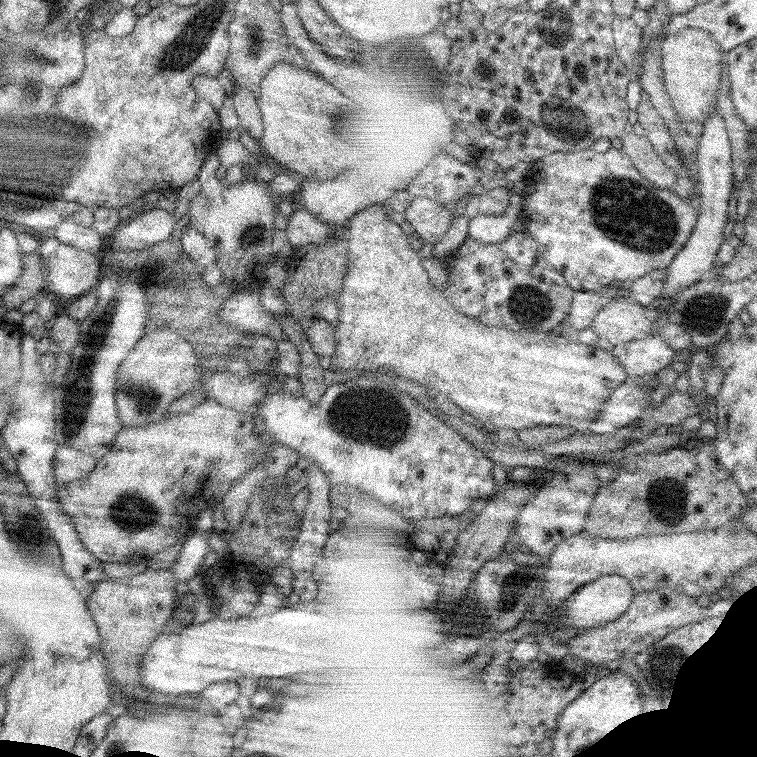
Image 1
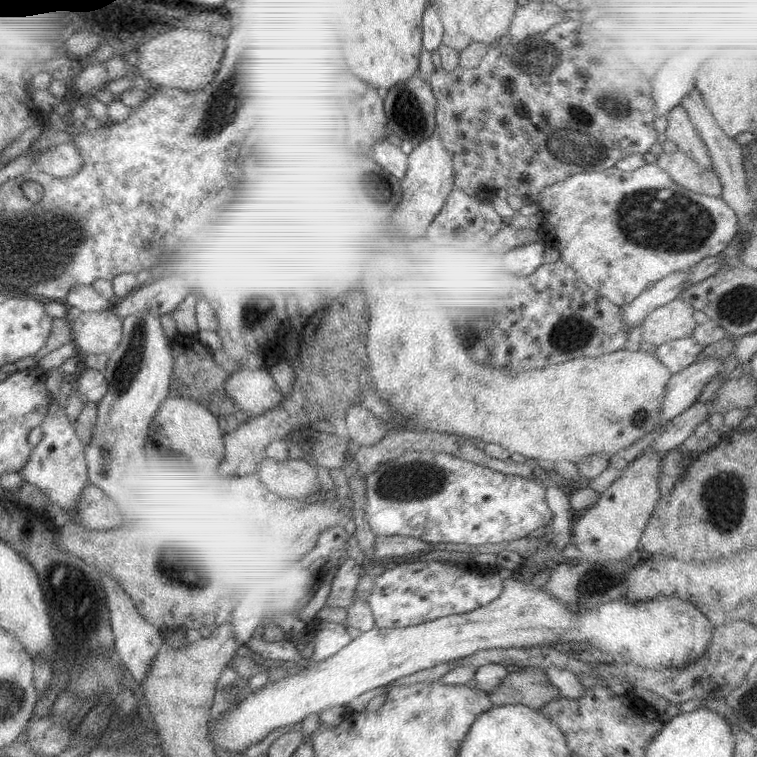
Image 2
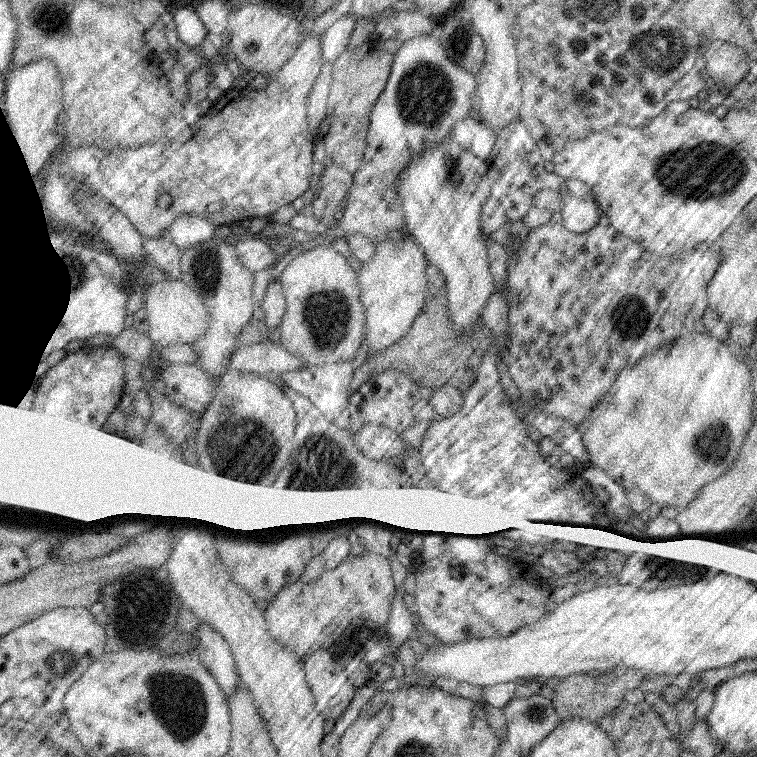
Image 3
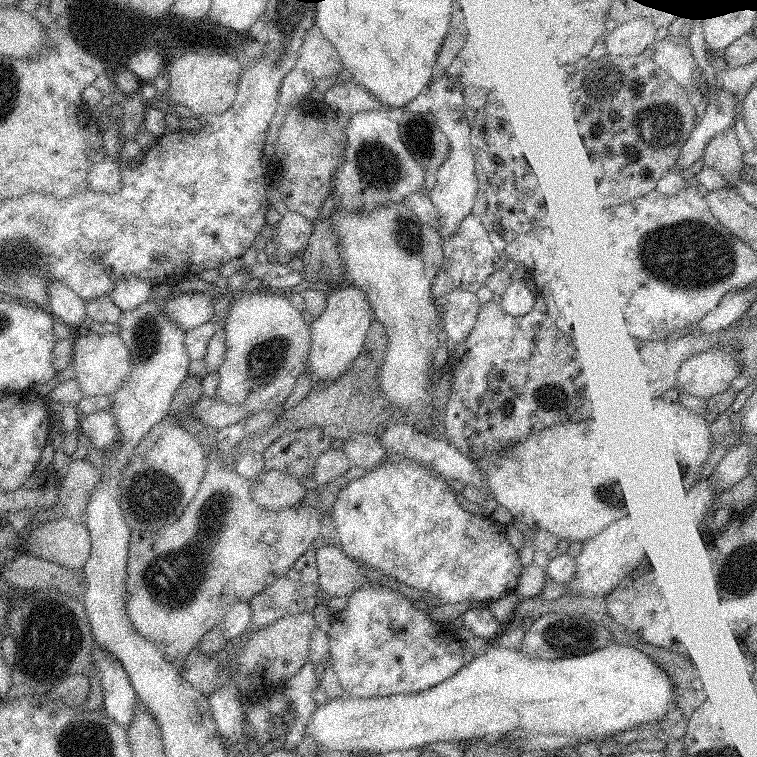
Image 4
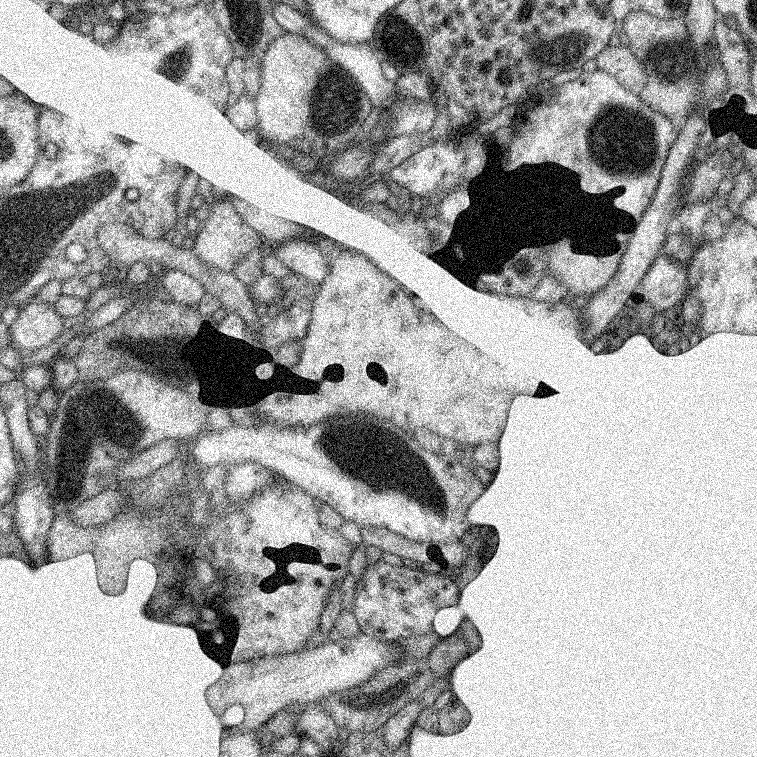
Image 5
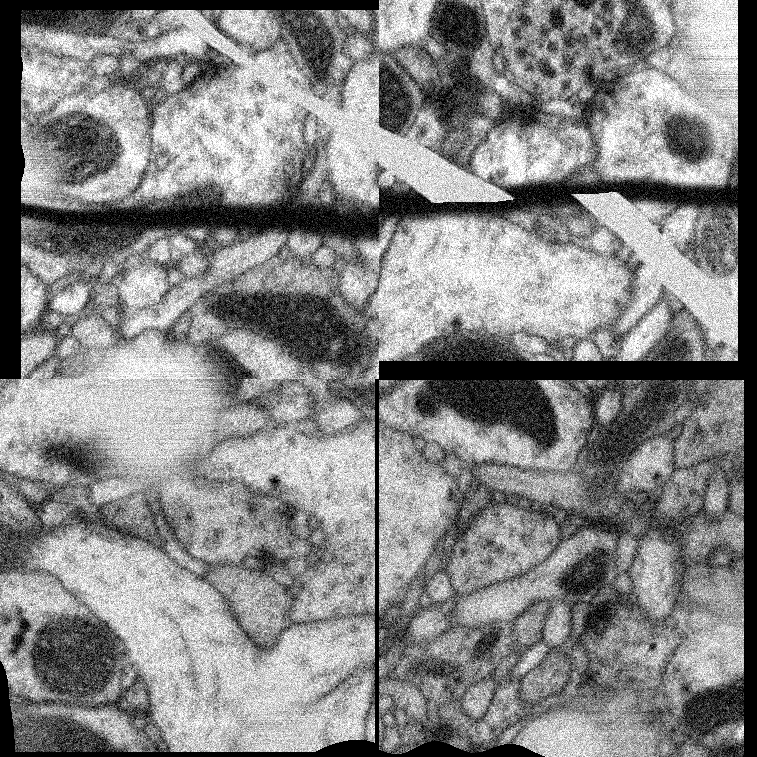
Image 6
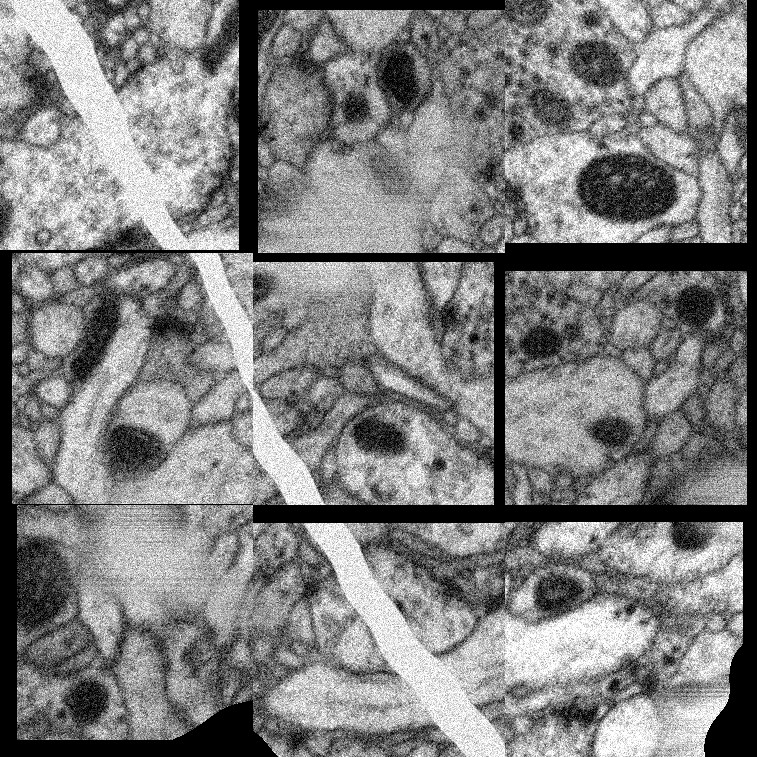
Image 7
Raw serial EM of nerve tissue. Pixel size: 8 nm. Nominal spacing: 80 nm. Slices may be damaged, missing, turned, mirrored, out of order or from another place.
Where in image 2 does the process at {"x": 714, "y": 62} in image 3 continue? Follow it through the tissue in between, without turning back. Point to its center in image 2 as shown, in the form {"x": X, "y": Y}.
{"x": 679, "y": 130}

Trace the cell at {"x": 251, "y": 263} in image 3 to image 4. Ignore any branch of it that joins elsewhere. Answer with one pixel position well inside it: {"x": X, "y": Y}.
{"x": 190, "y": 310}

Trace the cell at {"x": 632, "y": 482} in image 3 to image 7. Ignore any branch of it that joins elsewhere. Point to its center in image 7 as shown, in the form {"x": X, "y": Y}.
{"x": 573, "y": 419}

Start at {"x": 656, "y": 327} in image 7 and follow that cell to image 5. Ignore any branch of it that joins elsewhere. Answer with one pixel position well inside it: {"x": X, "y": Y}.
{"x": 585, "y": 265}

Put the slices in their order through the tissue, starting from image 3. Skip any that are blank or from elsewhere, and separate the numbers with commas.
3, 4, 7, 2, 1, 5, 6

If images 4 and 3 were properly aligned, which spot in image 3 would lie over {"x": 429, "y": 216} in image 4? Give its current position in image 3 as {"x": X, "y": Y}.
{"x": 468, "y": 136}

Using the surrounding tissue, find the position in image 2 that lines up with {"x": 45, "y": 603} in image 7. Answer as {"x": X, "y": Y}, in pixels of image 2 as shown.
{"x": 82, "y": 637}

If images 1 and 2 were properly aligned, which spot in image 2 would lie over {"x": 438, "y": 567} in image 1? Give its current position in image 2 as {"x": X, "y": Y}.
{"x": 496, "y": 580}

